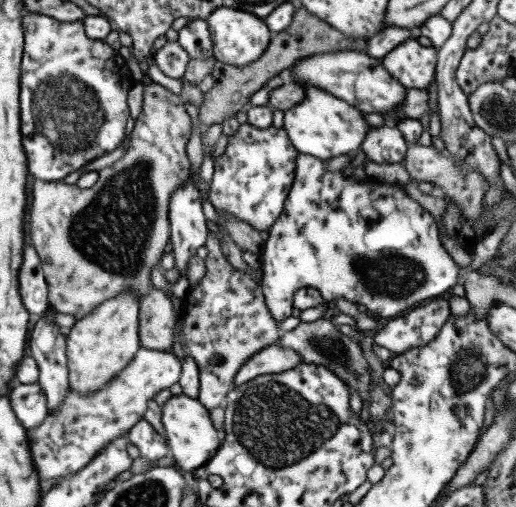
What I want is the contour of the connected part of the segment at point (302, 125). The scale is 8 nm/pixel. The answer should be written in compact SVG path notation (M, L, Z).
M307 82L296 83L305 90L305 97L292 109L283 112L283 130L298 153L314 156L324 162L341 155L358 153L367 132L371 130L364 120L364 113L327 90Z

